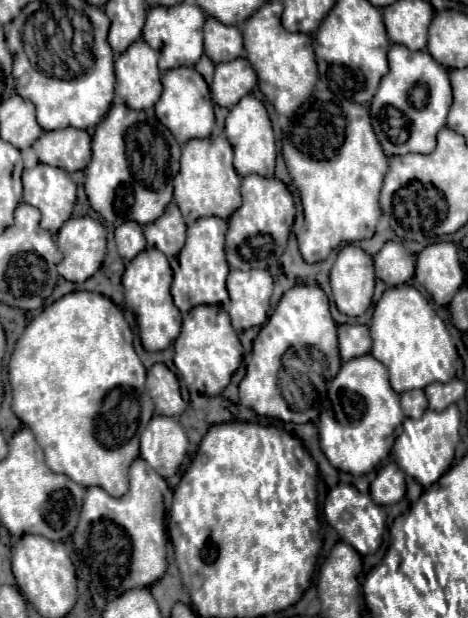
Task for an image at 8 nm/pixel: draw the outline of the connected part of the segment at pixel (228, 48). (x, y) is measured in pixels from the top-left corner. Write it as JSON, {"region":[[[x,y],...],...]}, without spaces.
{"region":[[[208,18],[204,24],[204,52],[214,62],[230,62],[242,56],[242,34],[236,26],[226,26],[216,18]]]}

